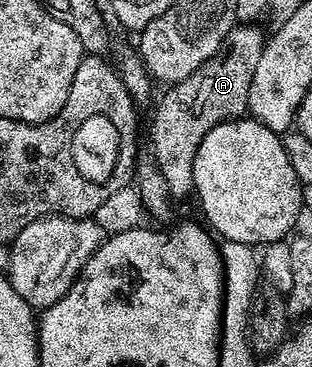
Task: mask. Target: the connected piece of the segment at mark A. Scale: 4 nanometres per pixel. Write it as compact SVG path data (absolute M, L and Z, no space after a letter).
M241 23L234 27L227 36L225 44L222 45L220 53L216 53L207 63L195 70L187 79L170 84L169 89L161 97L157 110L153 113L153 123L149 127L149 145L154 163L163 171L163 180L167 183L167 191L170 198L185 197L194 192L193 176L195 175L195 155L199 151L199 143L219 123L224 121L235 121L246 116L249 108L249 96L251 95L251 79L255 75L255 63L265 50L267 40L266 34L261 34L256 24Z

